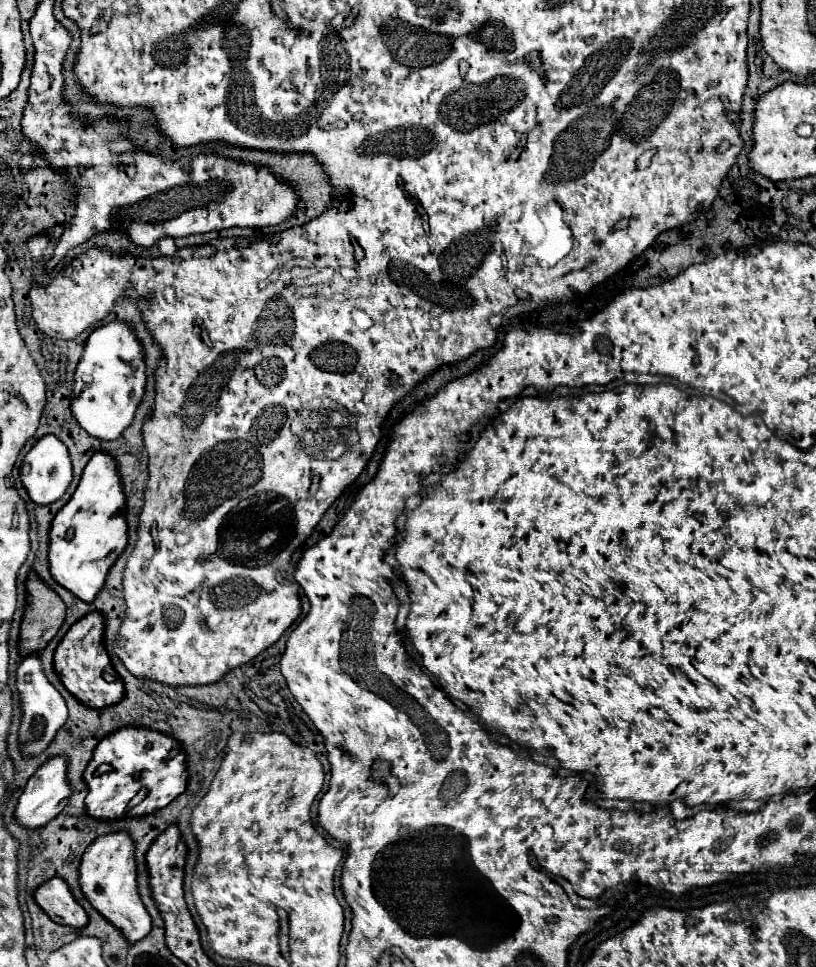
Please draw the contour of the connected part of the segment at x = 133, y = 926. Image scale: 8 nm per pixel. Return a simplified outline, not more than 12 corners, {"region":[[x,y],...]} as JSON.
{"region":[[98,837],[78,871],[84,897],[130,945],[152,927],[136,895],[132,839]]}

